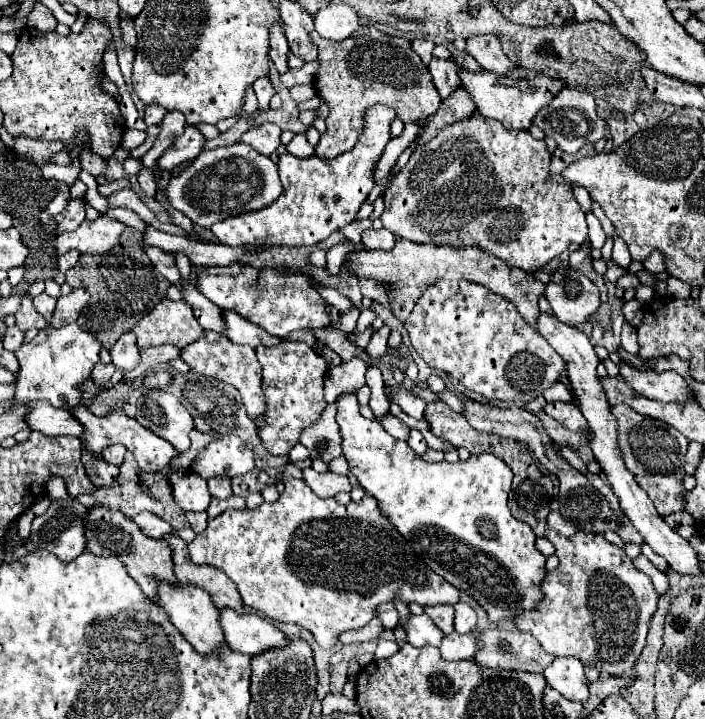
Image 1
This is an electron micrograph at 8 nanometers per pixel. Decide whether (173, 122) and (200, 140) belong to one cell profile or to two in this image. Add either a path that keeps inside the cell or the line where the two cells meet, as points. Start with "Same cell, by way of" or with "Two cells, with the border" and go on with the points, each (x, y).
Two cells, with the border (157, 165), (156, 161), (170, 147), (172, 147), (172, 145), (175, 143), (175, 140), (178, 137), (180, 137), (182, 133), (184, 133), (187, 124)

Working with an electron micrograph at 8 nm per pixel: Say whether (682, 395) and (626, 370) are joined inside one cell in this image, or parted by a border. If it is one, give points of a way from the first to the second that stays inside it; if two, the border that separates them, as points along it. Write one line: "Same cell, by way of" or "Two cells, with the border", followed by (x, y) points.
Same cell, by way of (668, 385)

